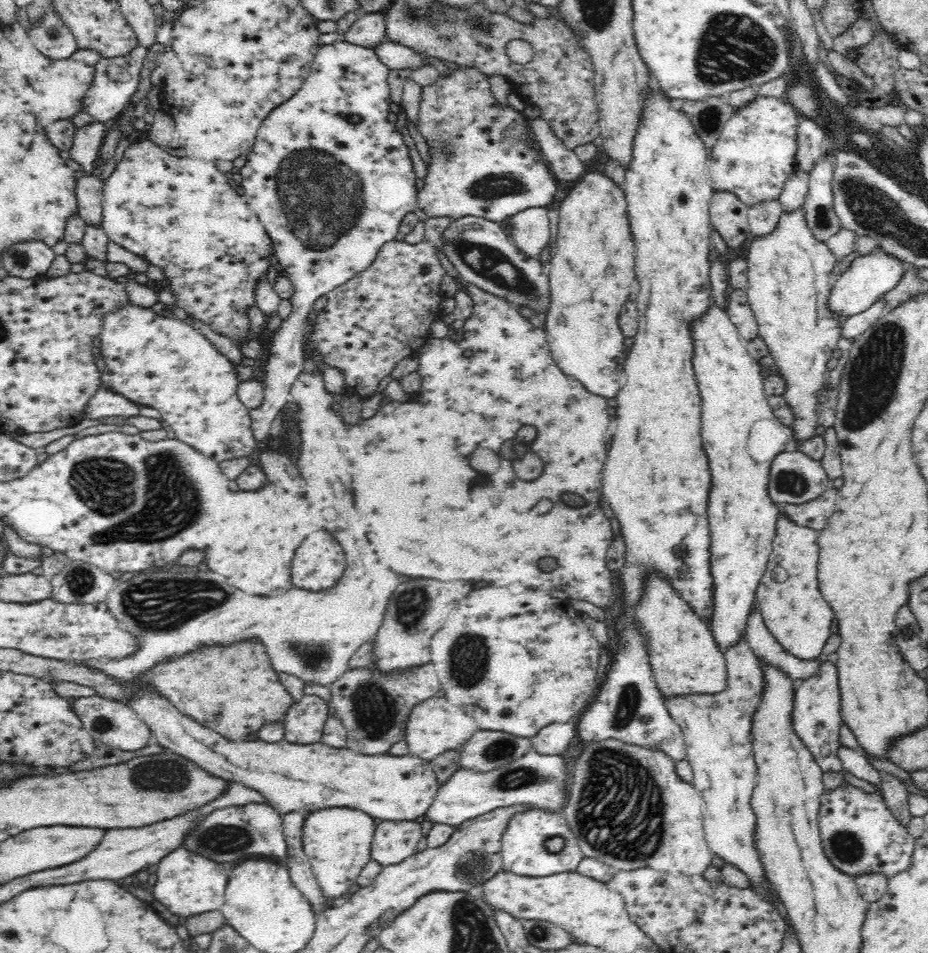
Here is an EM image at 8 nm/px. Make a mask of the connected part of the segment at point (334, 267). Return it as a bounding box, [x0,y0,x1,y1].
[238,41,419,443]

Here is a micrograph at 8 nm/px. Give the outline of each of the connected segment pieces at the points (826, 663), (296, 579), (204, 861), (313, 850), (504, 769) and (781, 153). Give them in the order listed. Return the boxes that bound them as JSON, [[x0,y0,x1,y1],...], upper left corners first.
[[792,656,844,772],[290,532,346,591],[153,846,233,920],[301,807,376,904],[423,748,572,826],[708,96,800,207]]

